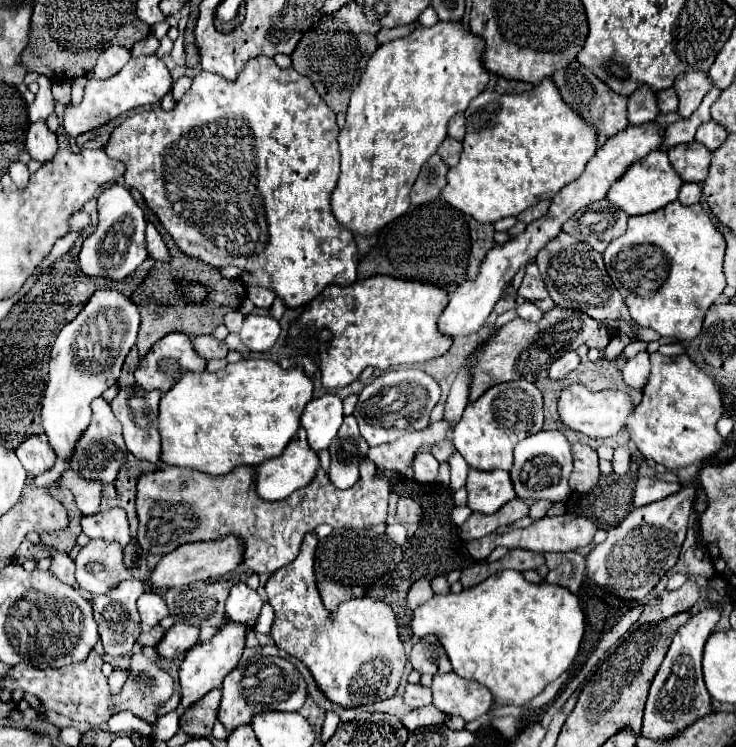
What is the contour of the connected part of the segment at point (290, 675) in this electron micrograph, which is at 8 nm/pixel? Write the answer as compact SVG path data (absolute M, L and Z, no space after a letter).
M253 656L241 662L223 680L223 700L219 706L219 720L227 730L235 730L241 724L249 724L251 716L259 712L301 710L307 700L307 682L301 672L285 658L279 656Z

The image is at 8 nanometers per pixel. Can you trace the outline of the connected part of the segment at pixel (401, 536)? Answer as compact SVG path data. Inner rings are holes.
M394 523L386 527L387 537L394 543L403 546L408 540L406 527L402 523Z

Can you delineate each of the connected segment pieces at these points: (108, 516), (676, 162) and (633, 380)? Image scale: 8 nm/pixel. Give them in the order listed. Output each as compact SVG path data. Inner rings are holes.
M113 508L107 512L97 512L93 516L81 518L81 528L89 538L115 540L121 548L127 548L131 542L129 522L121 508Z
M689 142L689 144L677 144L667 150L671 166L677 170L683 182L697 182L701 184L707 178L709 170L709 158L711 152L703 148L699 142Z
M641 352L637 354L635 358L631 358L625 368L623 368L623 382L629 386L629 388L635 388L635 390L643 390L647 380L649 380L649 354L647 352Z

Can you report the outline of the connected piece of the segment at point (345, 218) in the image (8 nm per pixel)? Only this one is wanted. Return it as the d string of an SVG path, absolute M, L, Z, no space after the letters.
M459 20L437 22L429 28L417 26L407 38L403 36L379 46L369 58L361 82L351 94L347 124L339 134L341 176L331 196L335 218L353 234L373 234L409 211L411 186L415 184L421 166L447 138L447 122L463 112L489 82L489 72L483 68L481 60L483 48L483 38L475 36Z

